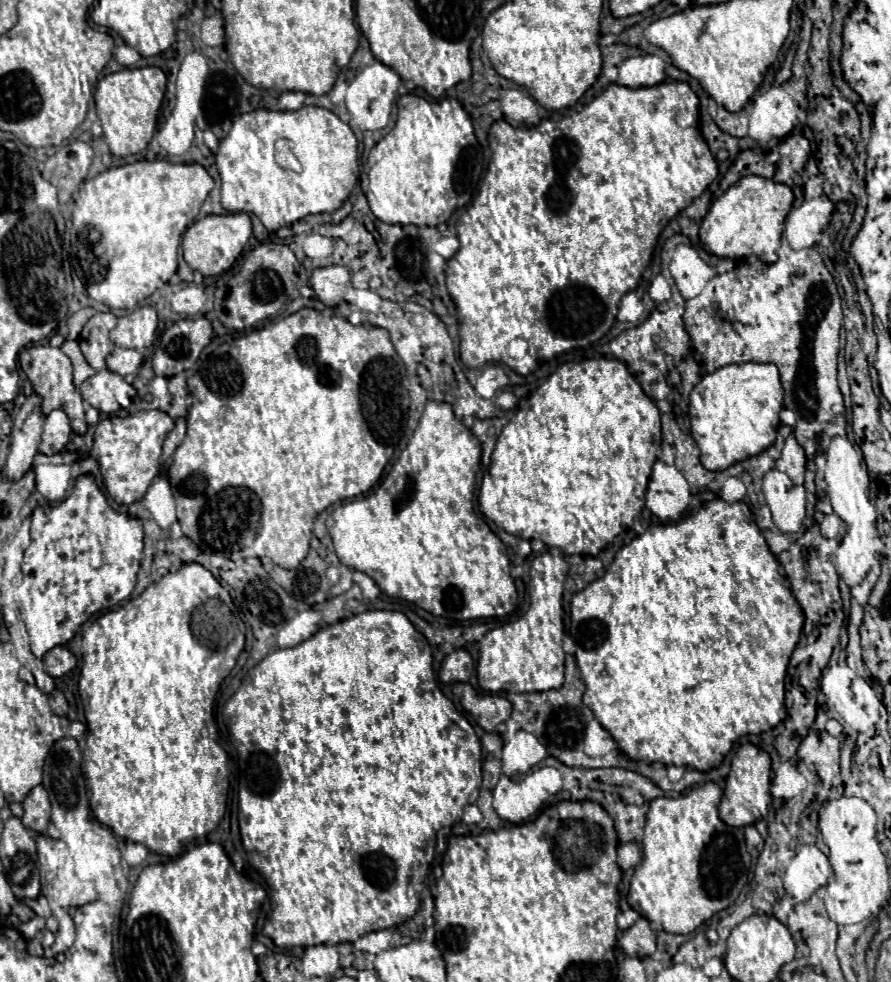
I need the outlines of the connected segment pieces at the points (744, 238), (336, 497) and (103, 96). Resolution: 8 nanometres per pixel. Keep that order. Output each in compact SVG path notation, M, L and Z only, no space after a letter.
M746 175L712 203L700 225L700 241L704 243L706 251L718 257L746 259L756 255L766 263L774 263L778 259L776 251L780 247L784 219L793 202L794 194L788 185L758 175Z
M300 309L284 318L275 318L262 329L252 331L244 337L234 339L232 343L222 343L202 367L188 379L188 389L192 393L192 407L188 413L188 433L186 439L178 445L168 469L168 479L172 483L178 523L200 549L208 547L220 551L230 559L240 557L268 557L284 569L296 569L300 561L308 555L312 539L312 523L318 513L330 507L336 501L352 499L360 493L370 491L381 479L386 463L390 461L394 447L402 437L402 393L406 383L406 369L400 361L390 335L382 327L364 327L352 325L346 319L324 317L316 309Z
M142 67L142 69L120 69L100 79L94 101L96 113L104 129L104 141L108 143L112 155L126 157L142 151L154 131L158 121L158 111L166 93L166 73L160 67Z

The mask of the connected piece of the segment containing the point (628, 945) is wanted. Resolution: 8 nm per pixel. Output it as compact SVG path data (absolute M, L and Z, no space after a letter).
M640 917L630 929L620 937L620 947L628 957L650 957L656 951L656 933L650 929L648 919Z

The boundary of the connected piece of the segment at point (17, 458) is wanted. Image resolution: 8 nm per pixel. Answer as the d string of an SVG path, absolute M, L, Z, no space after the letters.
M32 393L14 419L12 449L4 465L4 475L8 479L20 479L32 467L32 459L38 453L44 419L40 395Z

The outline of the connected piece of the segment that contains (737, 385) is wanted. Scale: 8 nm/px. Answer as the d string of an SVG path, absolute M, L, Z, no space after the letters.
M742 363L742 365L724 365L724 367L720 367L720 369L716 369L714 373L708 373L708 375L704 375L702 379L700 379L700 383L692 389L692 393L690 393L690 411L688 411L688 415L690 415L690 433L692 433L692 437L694 437L694 441L696 441L696 445L698 445L698 449L700 449L700 461L702 461L702 465L706 467L706 469L710 469L710 471L722 471L722 469L726 469L726 467L730 467L730 465L734 465L734 463L738 463L738 461L742 461L742 459L746 459L746 457L752 457L752 455L758 455L758 453L762 453L764 449L768 449L772 443L774 443L774 439L776 439L776 429L778 429L778 425L780 425L780 417L778 417L778 413L780 413L780 409L782 409L782 399L784 399L784 389L782 389L782 383L780 383L780 375L778 375L778 367L774 365L774 363Z

